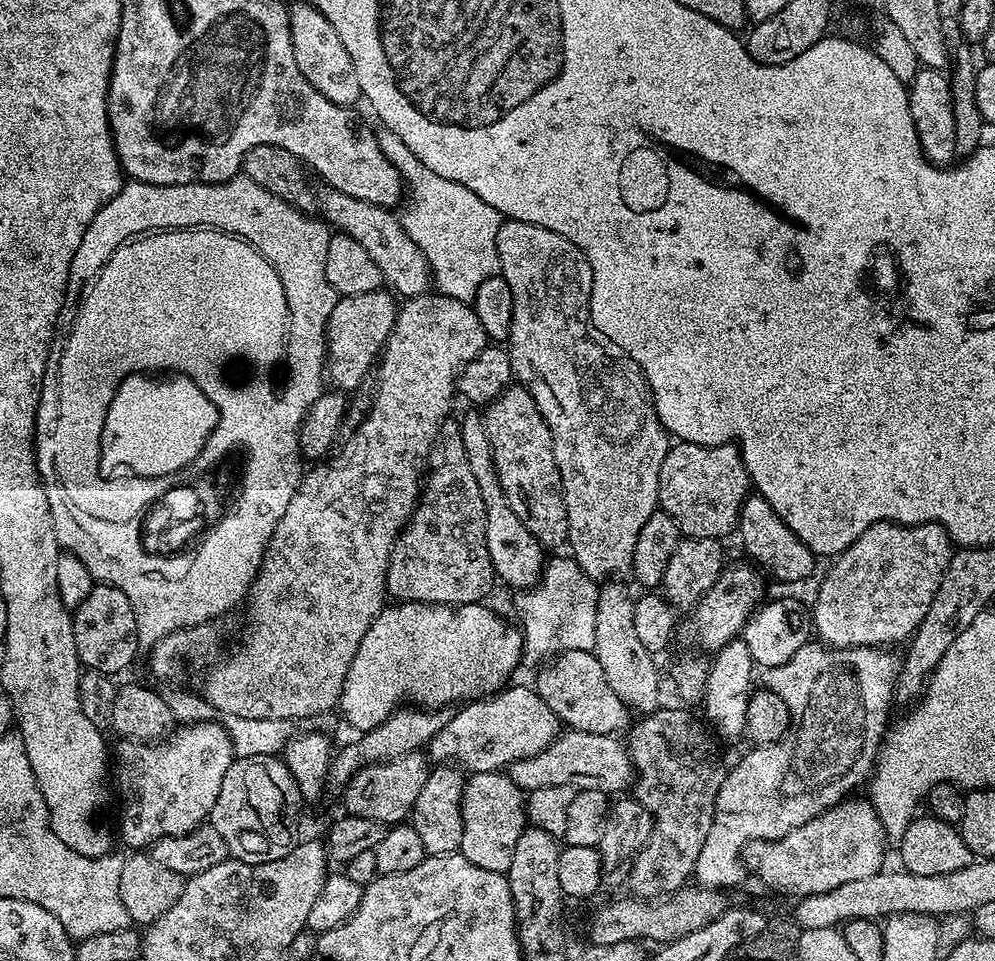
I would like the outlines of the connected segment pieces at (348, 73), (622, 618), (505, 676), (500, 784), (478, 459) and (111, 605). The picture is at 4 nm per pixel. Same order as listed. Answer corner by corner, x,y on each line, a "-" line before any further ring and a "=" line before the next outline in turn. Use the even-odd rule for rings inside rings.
311,2
292,4
288,9
290,18
290,38
294,42
294,59
298,62
298,70
318,94
330,98
335,104
356,106
362,97
358,86
358,74
354,74
354,62
350,62
350,54
346,54
346,46
342,46
342,38
334,31
334,26
326,22
326,18
=
608,582
600,588
598,594
598,606
596,607
596,621
594,622
594,646
592,651
596,653
598,663
602,665
602,674
606,682
610,682
610,690
622,698
622,702
633,713
649,714
661,707
660,701
660,672
656,669
657,657
646,646
642,646
642,641
638,639
638,633
634,631
634,596
628,593
620,582
=
396,602
391,606
381,608
370,630
366,630
342,686
338,712
344,715
350,727
357,728
357,733
377,728
402,702
415,702
420,706
448,706
444,704
455,700
471,702
496,695
513,679
512,671
519,666
520,655
526,647
524,633
515,623
507,624
498,613
491,612
487,603
449,606
=
503,771
471,773
465,779
464,788
460,791
460,813
462,814
462,846
459,851
460,855
465,856
470,862
474,862
474,866
482,866
482,870
507,873
510,866
510,858
514,858
514,846
518,844
518,838
522,835
526,827
526,796
522,789
=
472,410
465,420
459,421
459,426
462,446
466,450
466,462
470,462
474,482
478,482
478,491
481,492
482,502
486,506
486,542
490,550
490,562
496,571
496,579
501,585
509,584
510,587
516,588
515,590
531,590
544,572
545,549
534,538
534,534
530,534
530,530
522,526
518,514
514,514
514,510
510,510
506,502
502,482
498,482
490,434
486,434
483,415
479,411
=
97,583
90,594
86,594
86,602
79,604
71,617
78,658
85,669
93,668
99,672
117,674
116,672
131,666
140,643
134,610
130,606
130,598
126,598
122,589
112,584

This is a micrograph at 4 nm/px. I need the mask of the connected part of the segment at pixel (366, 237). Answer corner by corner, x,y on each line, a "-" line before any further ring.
333,190
325,191
325,193
325,196
323,193
318,200
319,211
321,213
324,211
323,219
337,233
354,238
354,242
358,242
358,246
362,246
362,250
366,250
366,254
374,258
374,266
378,266
381,277
387,283
389,280
393,284
391,287
401,297
423,296
429,291
432,274
428,270
426,258
422,250
418,250
418,246
410,242
410,236
400,225
400,217
395,211
380,208
377,204
370,202
362,202
358,198
352,198
350,194

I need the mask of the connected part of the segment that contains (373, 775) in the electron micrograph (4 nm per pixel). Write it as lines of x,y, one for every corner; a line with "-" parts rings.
423,751
411,752
402,758
387,760
385,764
367,764
361,772
352,775
352,779
343,785
344,809
349,816
374,818
386,826
403,824
412,815
414,802
430,771
429,761

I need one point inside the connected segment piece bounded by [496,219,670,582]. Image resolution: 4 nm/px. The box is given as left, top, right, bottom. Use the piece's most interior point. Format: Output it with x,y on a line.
609,444

